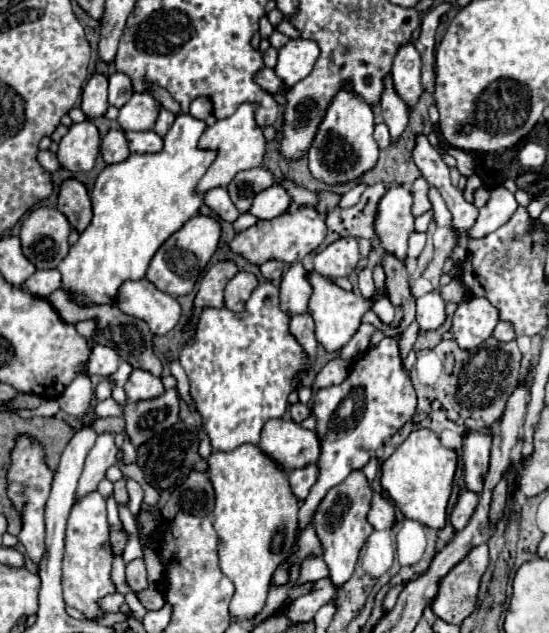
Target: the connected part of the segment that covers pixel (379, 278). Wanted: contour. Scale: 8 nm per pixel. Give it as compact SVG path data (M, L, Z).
M380 262L374 266L374 284L376 284L376 290L382 292L380 296L386 296L386 276L384 276L384 268Z

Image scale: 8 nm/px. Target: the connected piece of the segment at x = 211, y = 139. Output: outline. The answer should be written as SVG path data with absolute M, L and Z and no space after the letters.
M244 102L232 116L228 116L224 120L216 120L216 124L206 128L206 132L200 138L200 148L214 148L214 150L218 150L218 156L212 162L212 166L208 168L208 172L202 176L202 180L198 182L198 186L196 186L198 192L204 194L206 190L210 190L214 186L228 186L230 180L240 170L264 166L266 138L264 138L264 130L256 124L254 112L256 112L256 104Z

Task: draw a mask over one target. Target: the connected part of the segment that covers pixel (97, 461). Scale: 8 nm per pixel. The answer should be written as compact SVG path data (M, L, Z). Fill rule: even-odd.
M112 432L98 434L96 444L88 452L88 458L86 458L86 466L84 466L82 478L78 482L76 500L92 490L96 490L96 486L104 478L106 470L116 462L116 452L118 452L118 448L114 444L114 434Z

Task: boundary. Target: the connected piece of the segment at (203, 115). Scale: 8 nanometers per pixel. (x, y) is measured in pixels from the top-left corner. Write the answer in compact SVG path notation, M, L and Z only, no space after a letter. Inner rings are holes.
M200 96L192 102L190 106L190 114L194 118L200 118L200 120L206 120L210 114L212 114L212 100L206 98L206 96Z

